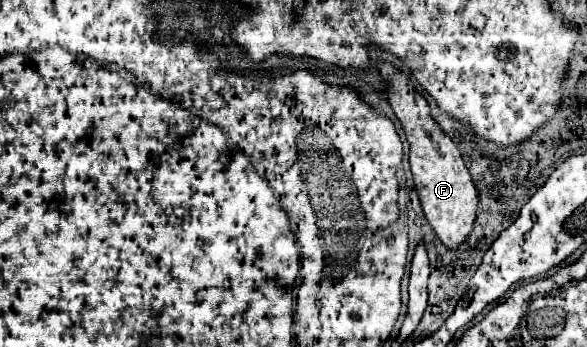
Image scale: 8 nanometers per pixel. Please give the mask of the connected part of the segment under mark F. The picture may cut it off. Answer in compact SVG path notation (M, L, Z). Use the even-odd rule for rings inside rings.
M386 66L380 70L382 78L388 82L388 100L390 106L400 120L406 140L410 144L410 170L414 178L416 192L420 196L422 212L430 222L432 230L440 238L440 242L448 250L456 250L466 242L472 232L478 208L478 192L472 184L470 172L462 162L458 146L438 128L438 124L430 118L430 106L426 98L414 90L412 80L406 74L400 74L394 66Z

